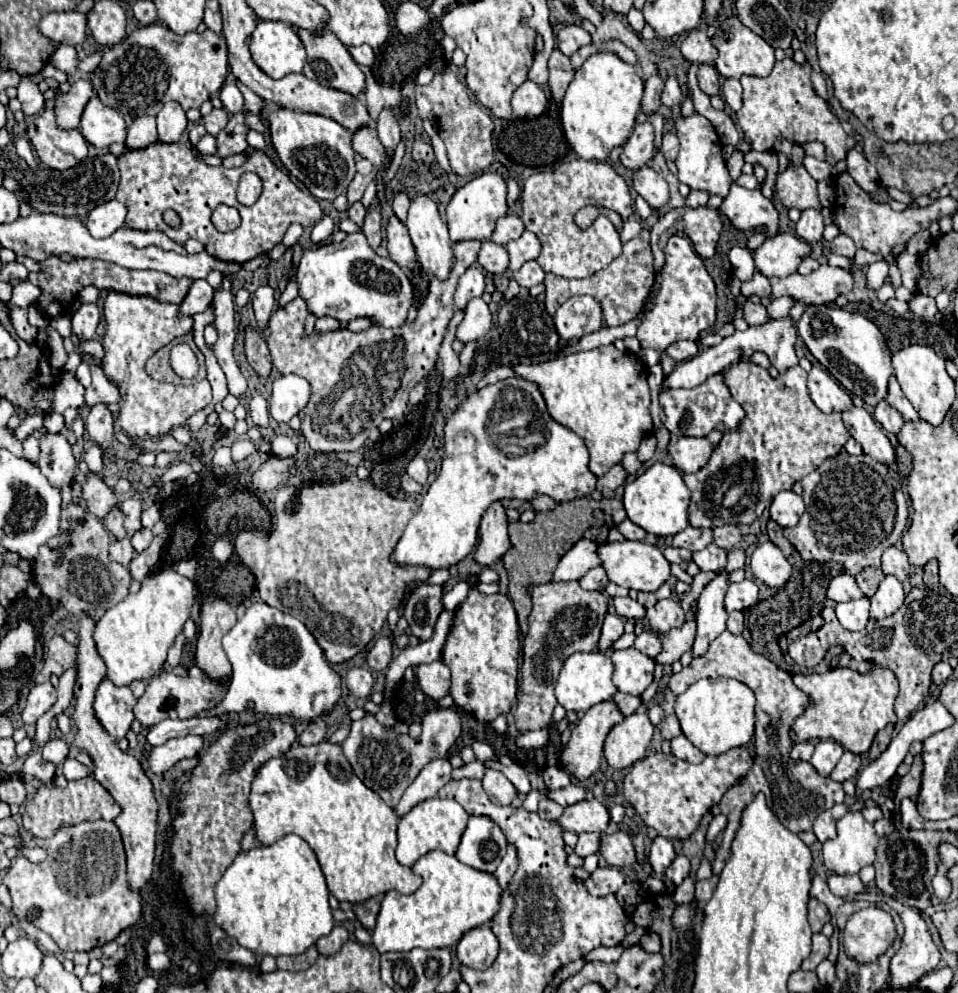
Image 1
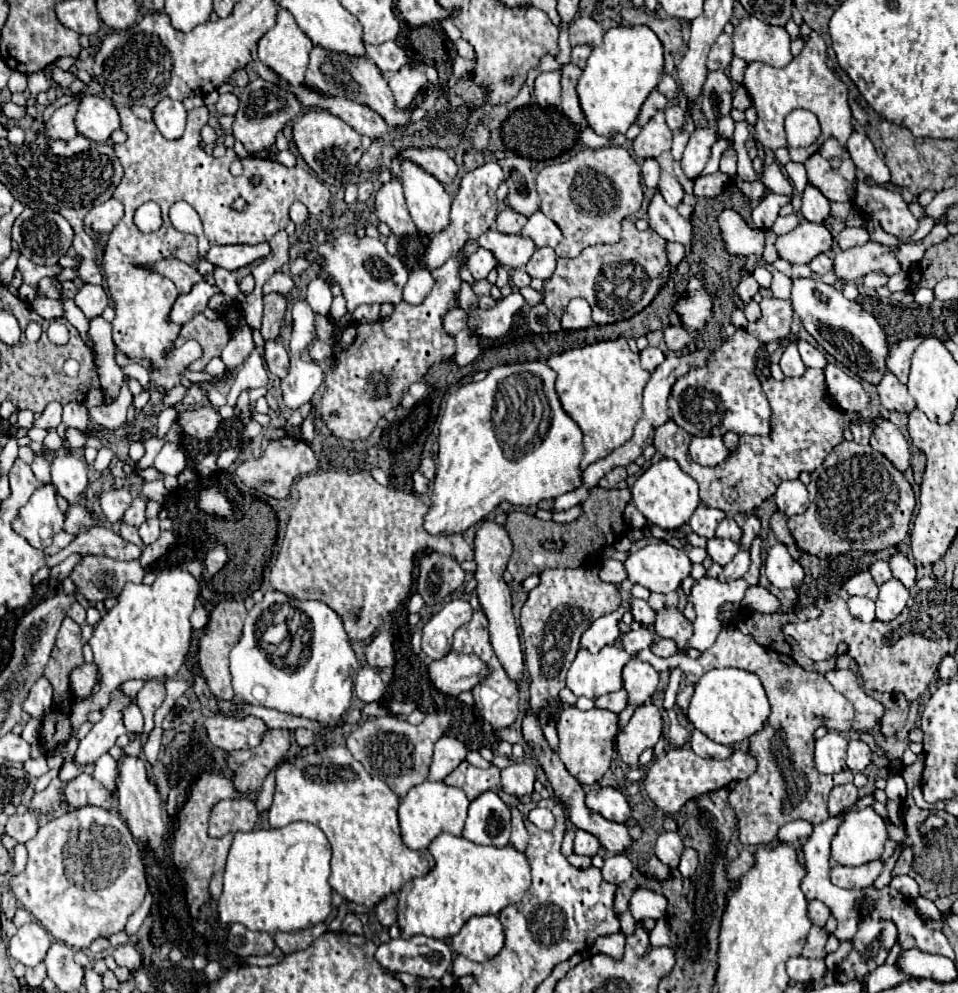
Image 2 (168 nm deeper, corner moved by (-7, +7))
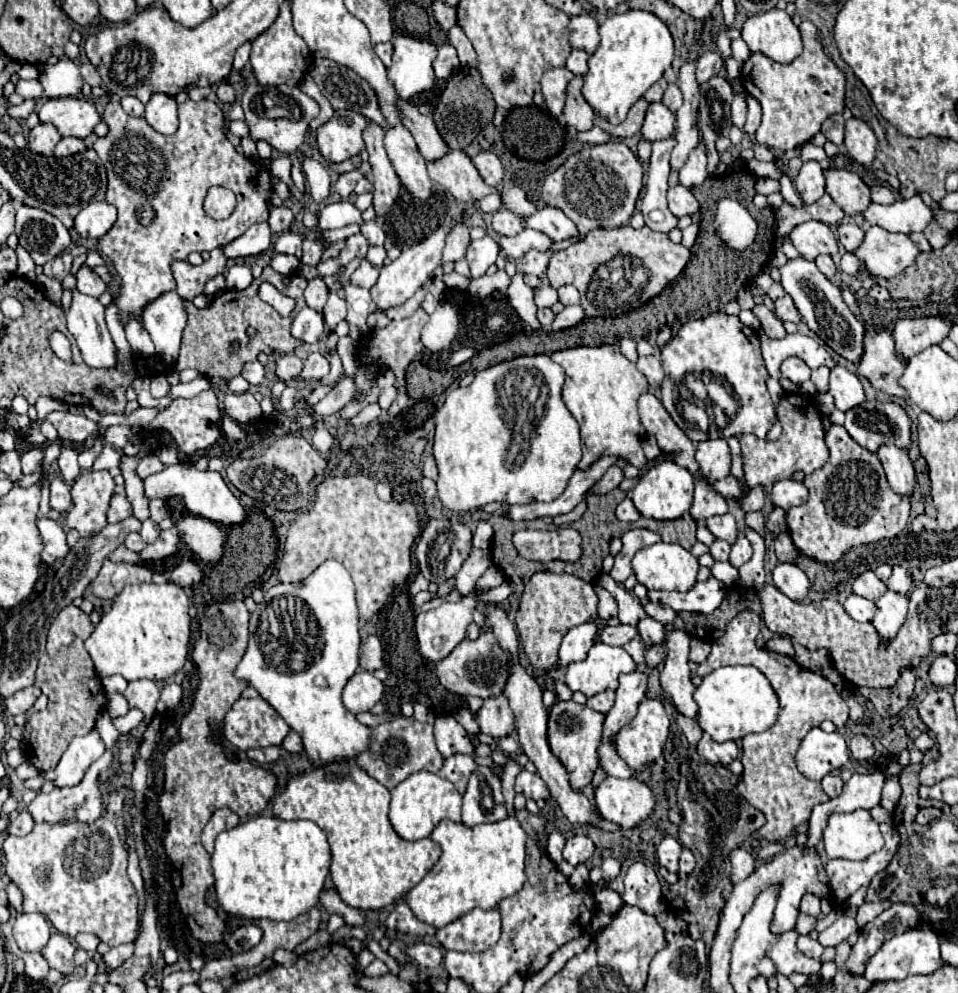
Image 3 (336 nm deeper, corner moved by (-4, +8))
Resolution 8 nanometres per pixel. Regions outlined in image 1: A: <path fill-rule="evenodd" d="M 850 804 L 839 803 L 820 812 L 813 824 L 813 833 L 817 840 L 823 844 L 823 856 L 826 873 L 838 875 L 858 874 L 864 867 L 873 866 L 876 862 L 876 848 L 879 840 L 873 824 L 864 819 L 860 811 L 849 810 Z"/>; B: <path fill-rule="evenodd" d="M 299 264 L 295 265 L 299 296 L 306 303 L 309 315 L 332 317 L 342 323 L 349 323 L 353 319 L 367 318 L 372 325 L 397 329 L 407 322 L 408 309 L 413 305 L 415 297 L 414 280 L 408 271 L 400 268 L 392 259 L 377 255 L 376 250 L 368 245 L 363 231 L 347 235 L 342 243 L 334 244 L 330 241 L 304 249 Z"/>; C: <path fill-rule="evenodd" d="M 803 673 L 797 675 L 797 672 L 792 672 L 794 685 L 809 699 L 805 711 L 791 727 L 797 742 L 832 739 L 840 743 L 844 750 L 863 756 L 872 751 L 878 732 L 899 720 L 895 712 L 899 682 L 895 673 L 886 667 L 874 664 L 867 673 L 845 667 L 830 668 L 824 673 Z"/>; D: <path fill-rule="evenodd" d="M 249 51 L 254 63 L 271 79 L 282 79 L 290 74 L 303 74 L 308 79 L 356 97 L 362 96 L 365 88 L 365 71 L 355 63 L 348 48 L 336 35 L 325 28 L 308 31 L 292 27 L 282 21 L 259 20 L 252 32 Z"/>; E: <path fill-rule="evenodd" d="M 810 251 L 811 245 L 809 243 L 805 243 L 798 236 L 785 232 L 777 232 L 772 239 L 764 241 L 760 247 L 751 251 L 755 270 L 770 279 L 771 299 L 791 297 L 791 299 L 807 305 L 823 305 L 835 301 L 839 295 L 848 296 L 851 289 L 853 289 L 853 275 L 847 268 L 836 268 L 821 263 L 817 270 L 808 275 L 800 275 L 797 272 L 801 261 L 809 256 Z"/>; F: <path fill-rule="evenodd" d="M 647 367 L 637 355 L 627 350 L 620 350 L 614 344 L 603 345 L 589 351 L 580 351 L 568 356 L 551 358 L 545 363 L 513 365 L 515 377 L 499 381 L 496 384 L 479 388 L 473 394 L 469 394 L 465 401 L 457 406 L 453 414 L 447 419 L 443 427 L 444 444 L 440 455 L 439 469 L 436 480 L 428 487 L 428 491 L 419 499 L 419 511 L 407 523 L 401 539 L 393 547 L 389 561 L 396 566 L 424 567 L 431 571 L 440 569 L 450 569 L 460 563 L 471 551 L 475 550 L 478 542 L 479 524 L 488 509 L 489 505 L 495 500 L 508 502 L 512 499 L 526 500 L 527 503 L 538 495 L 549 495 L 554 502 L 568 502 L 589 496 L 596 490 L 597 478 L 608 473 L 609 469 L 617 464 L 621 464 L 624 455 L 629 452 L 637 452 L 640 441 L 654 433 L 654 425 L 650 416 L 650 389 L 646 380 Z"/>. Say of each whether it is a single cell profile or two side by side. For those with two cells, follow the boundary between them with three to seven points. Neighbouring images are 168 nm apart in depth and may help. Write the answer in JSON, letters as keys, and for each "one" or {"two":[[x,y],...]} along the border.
{"A":{"two":[[849,810],[835,823],[836,835],[823,844]]},"B":"one","C":"one","D":{"two":[[295,28],[294,30],[301,40],[306,53],[305,63],[302,68],[303,73]]},"E":{"two":[[797,272],[792,272],[782,277],[774,276],[770,279]]},"F":{"two":[[515,376],[533,382],[547,412],[580,437],[589,453],[589,470],[596,478]]}}

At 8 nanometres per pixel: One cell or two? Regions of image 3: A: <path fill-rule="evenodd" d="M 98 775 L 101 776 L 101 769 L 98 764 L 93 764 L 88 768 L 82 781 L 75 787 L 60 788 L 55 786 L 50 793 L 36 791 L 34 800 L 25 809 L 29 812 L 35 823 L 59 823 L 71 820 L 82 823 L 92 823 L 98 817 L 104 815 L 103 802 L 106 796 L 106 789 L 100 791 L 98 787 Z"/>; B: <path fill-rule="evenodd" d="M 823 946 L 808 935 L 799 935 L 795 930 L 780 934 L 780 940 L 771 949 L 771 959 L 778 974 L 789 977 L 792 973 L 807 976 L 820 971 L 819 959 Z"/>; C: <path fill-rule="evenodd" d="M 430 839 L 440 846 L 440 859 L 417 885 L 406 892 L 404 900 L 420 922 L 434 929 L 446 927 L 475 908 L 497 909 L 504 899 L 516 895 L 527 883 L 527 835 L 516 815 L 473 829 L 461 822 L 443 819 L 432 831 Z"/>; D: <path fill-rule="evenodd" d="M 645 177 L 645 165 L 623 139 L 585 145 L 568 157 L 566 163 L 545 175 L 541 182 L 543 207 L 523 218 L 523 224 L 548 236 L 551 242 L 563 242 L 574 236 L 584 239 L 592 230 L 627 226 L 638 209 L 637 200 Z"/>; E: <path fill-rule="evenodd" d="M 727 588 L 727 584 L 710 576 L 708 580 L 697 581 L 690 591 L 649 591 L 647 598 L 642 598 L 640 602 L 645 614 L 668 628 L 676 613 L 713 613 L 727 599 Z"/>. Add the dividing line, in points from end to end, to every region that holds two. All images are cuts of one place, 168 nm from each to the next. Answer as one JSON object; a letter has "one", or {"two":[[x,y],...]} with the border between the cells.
{"A":"one","B":{"two":[[799,935],[794,940],[794,945],[803,954],[818,960]]},"C":"one","D":{"two":[[543,206],[549,205],[559,208],[573,222],[577,235]]},"E":{"two":[[642,605],[650,599],[667,604],[676,612]]}}

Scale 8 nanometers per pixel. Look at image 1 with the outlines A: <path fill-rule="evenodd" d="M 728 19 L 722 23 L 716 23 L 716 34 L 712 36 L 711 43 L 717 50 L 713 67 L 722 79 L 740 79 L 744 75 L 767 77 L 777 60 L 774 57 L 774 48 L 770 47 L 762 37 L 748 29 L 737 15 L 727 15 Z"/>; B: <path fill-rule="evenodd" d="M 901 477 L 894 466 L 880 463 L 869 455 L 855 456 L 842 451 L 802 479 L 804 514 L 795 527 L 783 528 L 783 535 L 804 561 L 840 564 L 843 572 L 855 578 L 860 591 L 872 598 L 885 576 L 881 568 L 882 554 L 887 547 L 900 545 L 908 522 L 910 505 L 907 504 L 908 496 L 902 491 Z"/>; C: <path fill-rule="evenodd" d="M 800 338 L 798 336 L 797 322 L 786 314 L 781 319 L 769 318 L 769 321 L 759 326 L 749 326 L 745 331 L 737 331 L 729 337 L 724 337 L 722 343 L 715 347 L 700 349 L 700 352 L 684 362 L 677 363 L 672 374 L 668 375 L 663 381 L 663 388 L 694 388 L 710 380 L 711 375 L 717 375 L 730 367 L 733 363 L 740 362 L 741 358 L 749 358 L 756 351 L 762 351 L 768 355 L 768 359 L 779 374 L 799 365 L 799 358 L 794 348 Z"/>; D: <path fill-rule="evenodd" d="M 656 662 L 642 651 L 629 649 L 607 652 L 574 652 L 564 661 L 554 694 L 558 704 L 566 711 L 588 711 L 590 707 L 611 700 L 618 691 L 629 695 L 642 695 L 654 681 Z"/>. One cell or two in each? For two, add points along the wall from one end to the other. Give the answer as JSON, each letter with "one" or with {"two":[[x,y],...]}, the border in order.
{"A":"one","B":{"two":[[880,568],[868,566],[855,578]]},"C":"one","D":{"two":[[608,653],[612,665],[611,681],[618,690]]}}

